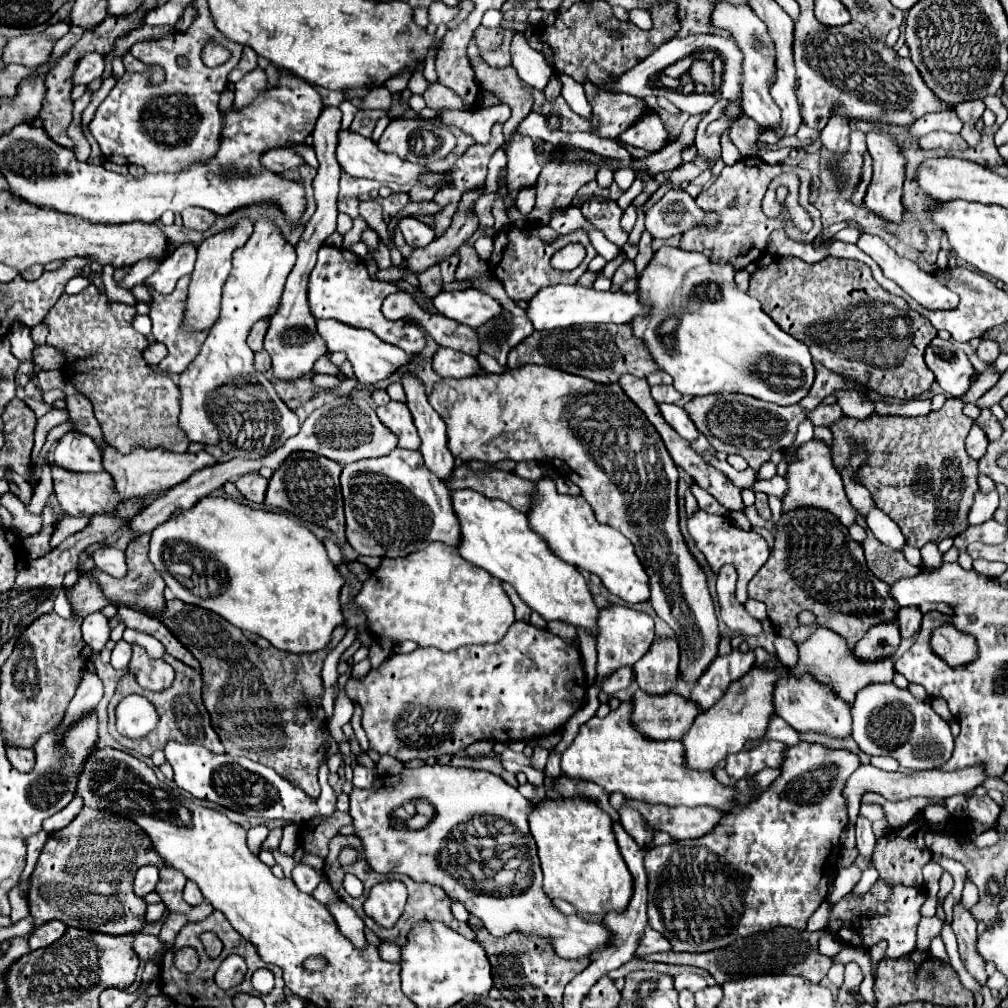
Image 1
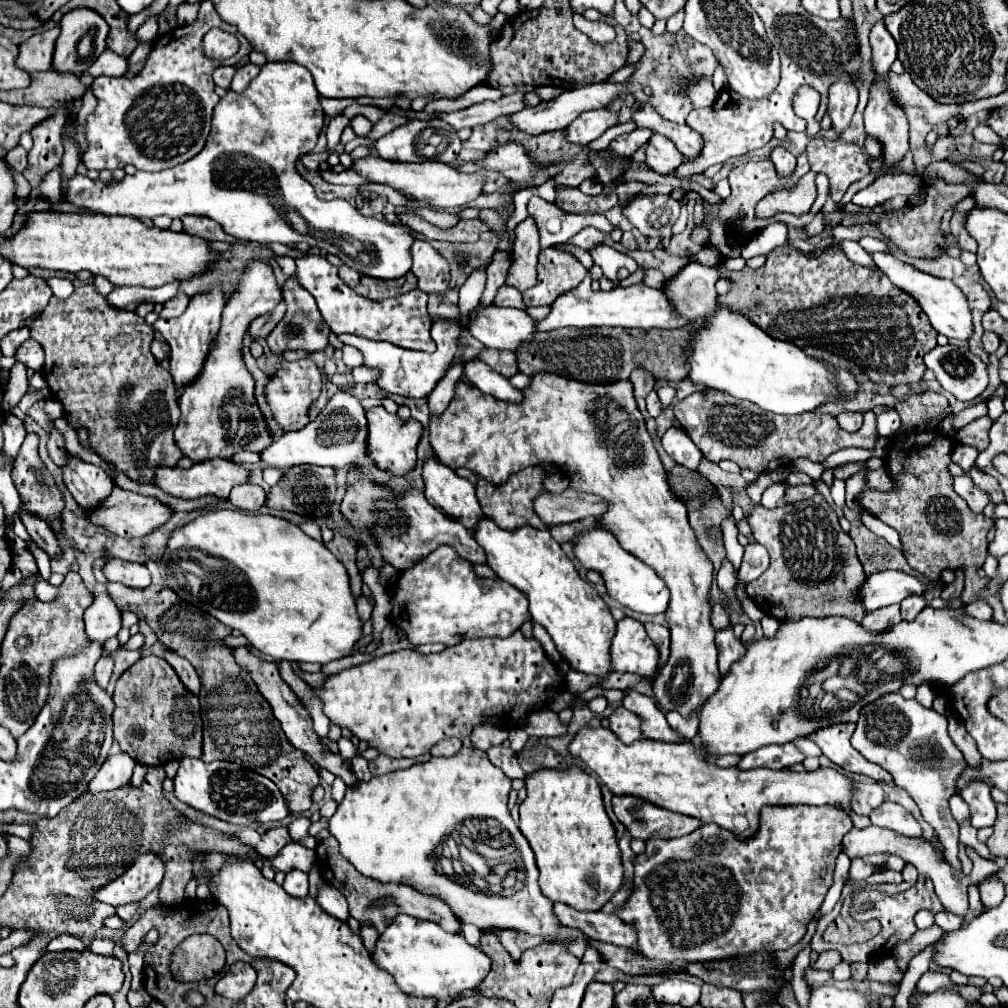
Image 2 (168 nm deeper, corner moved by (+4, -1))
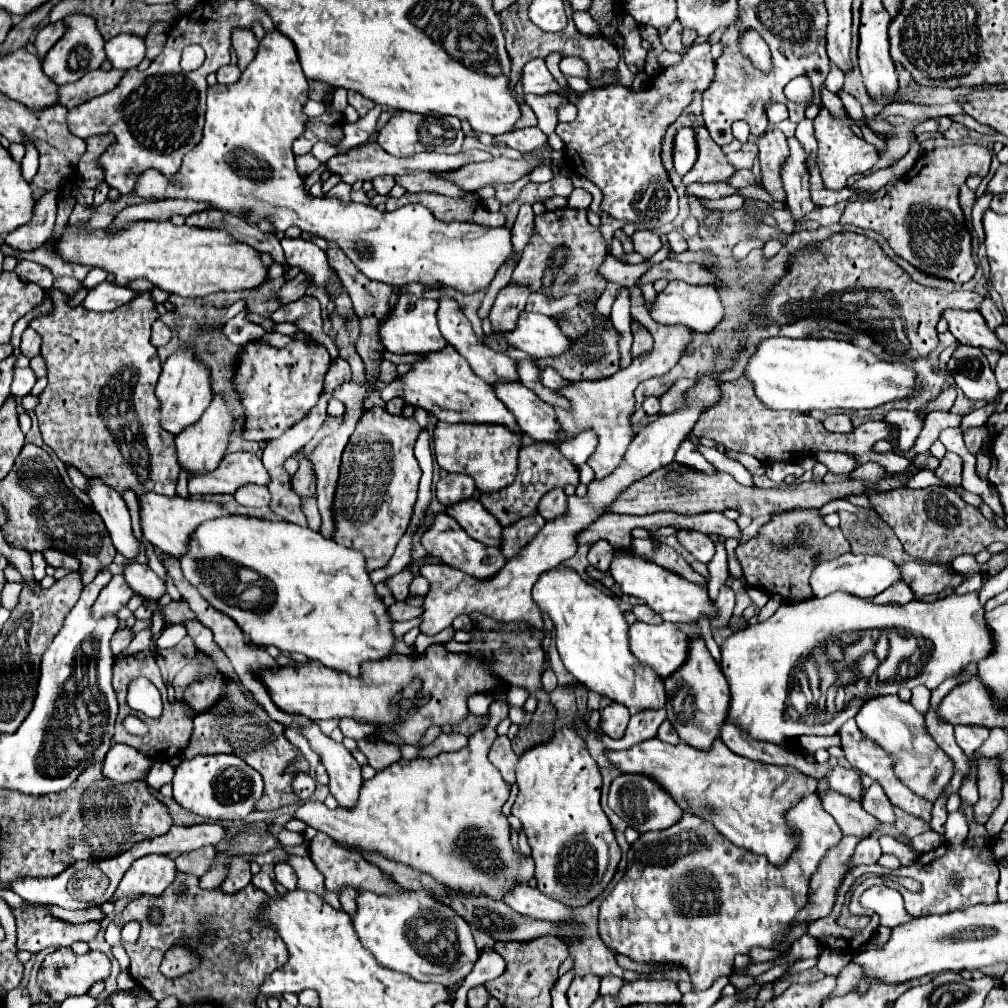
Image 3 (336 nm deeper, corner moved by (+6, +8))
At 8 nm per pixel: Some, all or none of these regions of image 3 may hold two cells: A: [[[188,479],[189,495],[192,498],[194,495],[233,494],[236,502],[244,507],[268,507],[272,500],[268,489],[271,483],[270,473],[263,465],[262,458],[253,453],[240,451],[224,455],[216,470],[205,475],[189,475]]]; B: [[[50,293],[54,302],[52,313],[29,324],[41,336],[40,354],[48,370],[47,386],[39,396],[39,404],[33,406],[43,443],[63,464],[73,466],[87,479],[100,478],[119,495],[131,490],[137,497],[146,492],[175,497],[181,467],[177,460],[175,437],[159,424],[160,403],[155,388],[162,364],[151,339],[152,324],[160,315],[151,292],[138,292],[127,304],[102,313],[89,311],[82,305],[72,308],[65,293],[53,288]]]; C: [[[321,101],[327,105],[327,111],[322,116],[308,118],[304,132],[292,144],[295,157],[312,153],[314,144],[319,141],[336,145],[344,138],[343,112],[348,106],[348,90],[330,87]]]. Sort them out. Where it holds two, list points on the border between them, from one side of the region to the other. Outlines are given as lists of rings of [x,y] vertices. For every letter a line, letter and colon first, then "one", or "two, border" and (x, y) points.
A: two, border (267, 486), (247, 483), (239, 487), (234, 494)
B: one
C: two, border (335, 89), (331, 99), (331, 107), (342, 113)

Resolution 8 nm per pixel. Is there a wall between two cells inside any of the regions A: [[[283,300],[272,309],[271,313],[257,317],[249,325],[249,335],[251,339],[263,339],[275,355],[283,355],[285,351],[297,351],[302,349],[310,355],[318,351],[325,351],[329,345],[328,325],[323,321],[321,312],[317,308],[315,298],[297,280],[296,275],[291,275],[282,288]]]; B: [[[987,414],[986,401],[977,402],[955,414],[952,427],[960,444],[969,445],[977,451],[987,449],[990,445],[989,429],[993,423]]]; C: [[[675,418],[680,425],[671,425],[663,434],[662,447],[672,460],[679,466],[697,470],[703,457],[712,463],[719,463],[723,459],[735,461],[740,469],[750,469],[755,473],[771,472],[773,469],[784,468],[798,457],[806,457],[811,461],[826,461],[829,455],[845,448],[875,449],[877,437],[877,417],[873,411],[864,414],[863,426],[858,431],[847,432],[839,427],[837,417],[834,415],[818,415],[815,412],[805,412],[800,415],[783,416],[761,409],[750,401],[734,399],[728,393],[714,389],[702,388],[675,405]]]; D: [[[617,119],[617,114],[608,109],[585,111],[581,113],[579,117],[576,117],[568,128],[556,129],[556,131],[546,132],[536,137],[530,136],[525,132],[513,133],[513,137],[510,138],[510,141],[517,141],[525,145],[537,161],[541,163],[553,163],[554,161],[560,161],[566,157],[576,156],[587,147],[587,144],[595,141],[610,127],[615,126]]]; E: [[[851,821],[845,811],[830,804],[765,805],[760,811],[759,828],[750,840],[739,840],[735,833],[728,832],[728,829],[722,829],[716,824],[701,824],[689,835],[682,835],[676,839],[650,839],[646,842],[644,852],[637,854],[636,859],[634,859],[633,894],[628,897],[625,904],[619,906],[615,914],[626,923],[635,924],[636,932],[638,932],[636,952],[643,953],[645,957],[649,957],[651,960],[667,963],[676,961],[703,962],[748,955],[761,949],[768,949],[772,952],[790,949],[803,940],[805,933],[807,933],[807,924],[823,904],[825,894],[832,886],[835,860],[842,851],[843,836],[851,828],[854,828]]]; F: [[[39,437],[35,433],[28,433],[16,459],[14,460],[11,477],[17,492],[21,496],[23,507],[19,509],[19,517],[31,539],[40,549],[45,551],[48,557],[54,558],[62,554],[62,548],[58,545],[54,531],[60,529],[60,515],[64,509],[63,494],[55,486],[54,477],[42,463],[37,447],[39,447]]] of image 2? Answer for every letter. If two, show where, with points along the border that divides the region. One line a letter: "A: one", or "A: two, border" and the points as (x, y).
A: two, border (282, 302), (285, 306), (284, 314), (265, 338)
B: two, border (986, 415), (974, 418), (955, 430)
C: two, border (680, 425), (691, 440), (704, 456)
D: two, border (567, 128), (566, 135), (569, 140), (575, 143), (586, 144)
E: one
F: two, border (21, 508), (42, 518), (53, 532)

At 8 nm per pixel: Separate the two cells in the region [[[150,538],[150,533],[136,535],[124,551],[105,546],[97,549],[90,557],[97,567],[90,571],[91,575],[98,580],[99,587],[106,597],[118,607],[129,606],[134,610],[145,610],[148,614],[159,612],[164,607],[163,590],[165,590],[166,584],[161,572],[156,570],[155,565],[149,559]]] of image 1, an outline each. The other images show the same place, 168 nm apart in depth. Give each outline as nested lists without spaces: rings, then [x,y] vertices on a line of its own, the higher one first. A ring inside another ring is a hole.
[[[150,533],[143,535],[136,535],[130,541],[127,548],[124,550],[128,571],[127,575],[122,579],[115,579],[113,576],[106,574],[102,570],[94,569],[90,571],[91,575],[98,580],[99,587],[109,600],[112,600],[116,606],[129,606],[138,611],[147,611],[148,614],[159,612],[163,609],[165,603],[165,596],[163,590],[166,584],[163,581],[161,572],[156,570],[155,565],[149,559],[148,552],[150,550]]]
[[[105,546],[97,549],[90,558],[93,559],[98,570],[106,572],[115,579],[122,579],[127,575],[128,566],[122,550]]]

